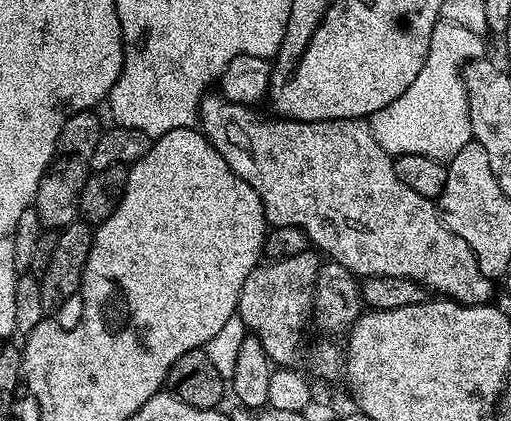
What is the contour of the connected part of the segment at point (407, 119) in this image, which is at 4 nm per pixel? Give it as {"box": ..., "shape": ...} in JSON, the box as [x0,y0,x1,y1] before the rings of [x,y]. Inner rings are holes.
{"box":[371,21,482,161],"shape":[[[438,21],[431,33],[431,45],[419,77],[411,81],[407,93],[395,97],[391,105],[371,116],[375,141],[388,155],[422,155],[448,161],[463,145],[473,139],[469,120],[467,89],[463,85],[461,69],[466,62],[480,56],[482,40],[460,25]]]}

